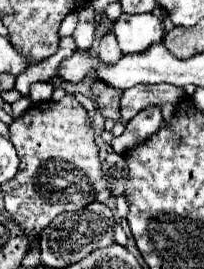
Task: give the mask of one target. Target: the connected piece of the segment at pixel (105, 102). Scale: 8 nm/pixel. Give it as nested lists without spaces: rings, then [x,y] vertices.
[[[100,80],[94,82],[92,86],[92,94],[96,98],[96,106],[100,110],[100,114],[104,118],[112,118],[112,120],[120,120],[120,96],[122,96],[122,90],[116,90],[116,88],[108,88],[104,84],[100,84]]]

